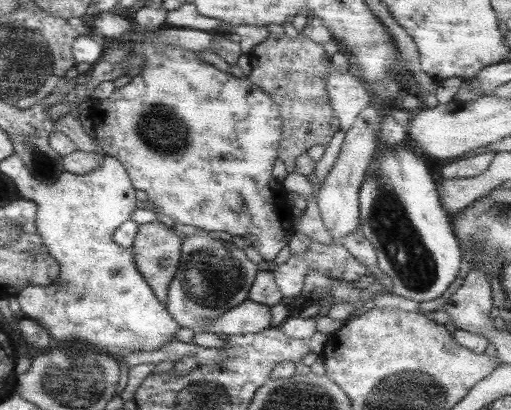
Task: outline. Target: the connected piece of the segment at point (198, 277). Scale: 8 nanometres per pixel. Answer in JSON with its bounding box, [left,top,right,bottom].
[166,233,269,330]

